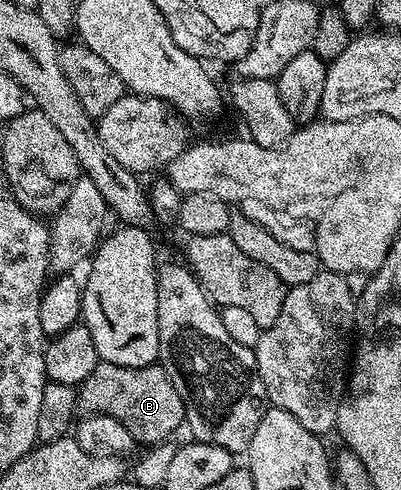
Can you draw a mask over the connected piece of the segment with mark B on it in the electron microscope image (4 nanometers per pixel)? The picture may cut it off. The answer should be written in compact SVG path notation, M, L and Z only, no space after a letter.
M100 361L89 373L89 377L78 388L77 399L80 404L87 406L86 410L100 415L112 415L117 417L126 427L131 430L131 436L140 444L154 445L160 441L167 441L172 438L171 434L180 426L184 426L187 414L185 405L173 385L173 381L167 376L162 366L152 365L149 367L122 367L112 363Z

